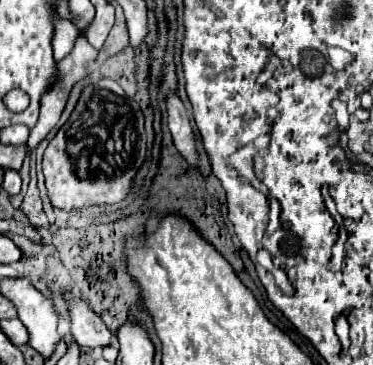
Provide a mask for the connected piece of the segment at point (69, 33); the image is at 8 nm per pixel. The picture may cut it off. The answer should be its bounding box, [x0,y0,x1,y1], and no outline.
[53,21,77,61]

